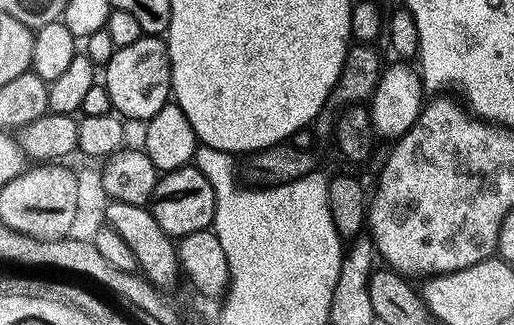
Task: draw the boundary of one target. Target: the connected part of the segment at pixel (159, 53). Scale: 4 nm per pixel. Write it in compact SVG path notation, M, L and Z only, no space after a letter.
M143 35L132 45L116 48L104 66L103 86L111 97L112 110L116 114L129 121L148 121L165 107L172 94L172 71L166 40L160 36Z

